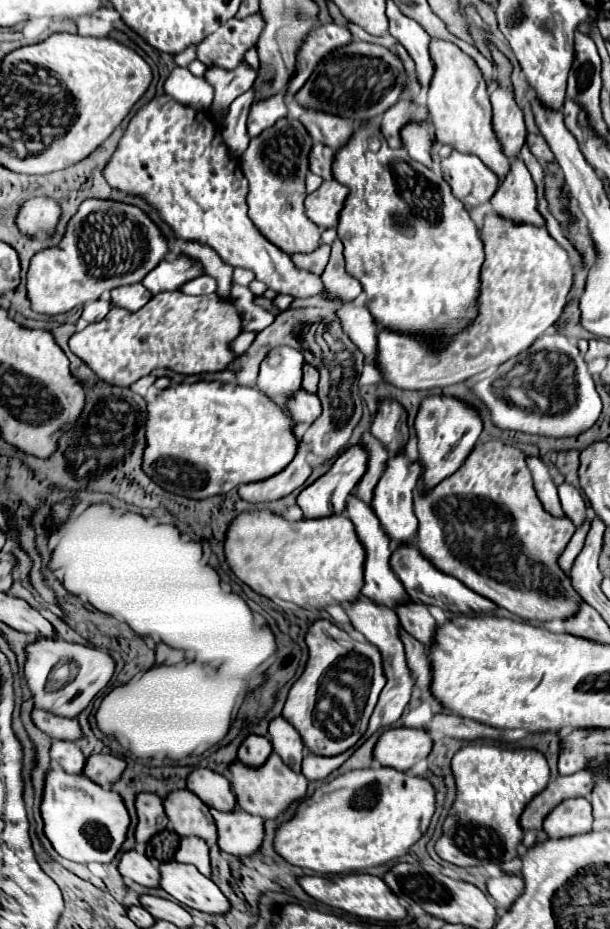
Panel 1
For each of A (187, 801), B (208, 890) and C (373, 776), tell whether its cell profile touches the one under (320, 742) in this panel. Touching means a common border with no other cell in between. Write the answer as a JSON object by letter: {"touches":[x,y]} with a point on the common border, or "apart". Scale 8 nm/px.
{"A":"apart","B":"apart","C":"apart"}

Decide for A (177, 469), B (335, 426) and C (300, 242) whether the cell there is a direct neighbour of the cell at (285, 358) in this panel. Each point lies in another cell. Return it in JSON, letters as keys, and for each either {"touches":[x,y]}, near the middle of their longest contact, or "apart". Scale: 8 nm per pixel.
{"A":{"touches":[269,398]},"B":{"touches":[286,345]},"C":"apart"}

